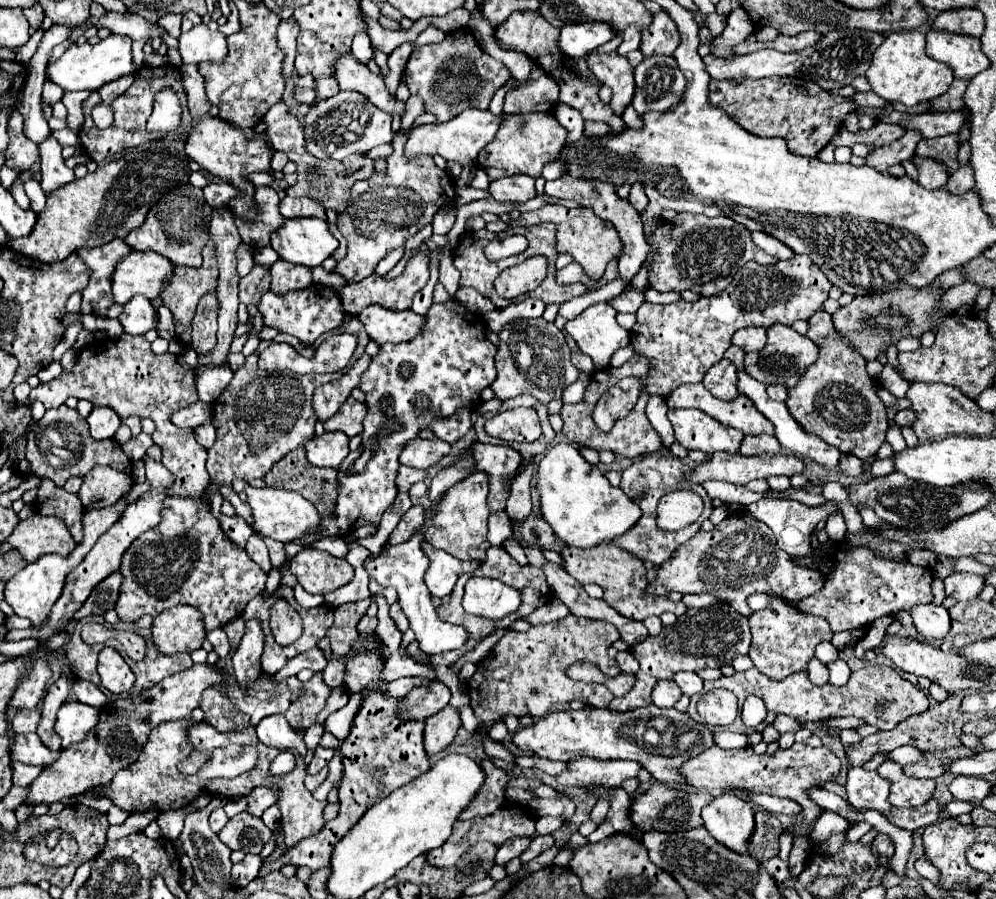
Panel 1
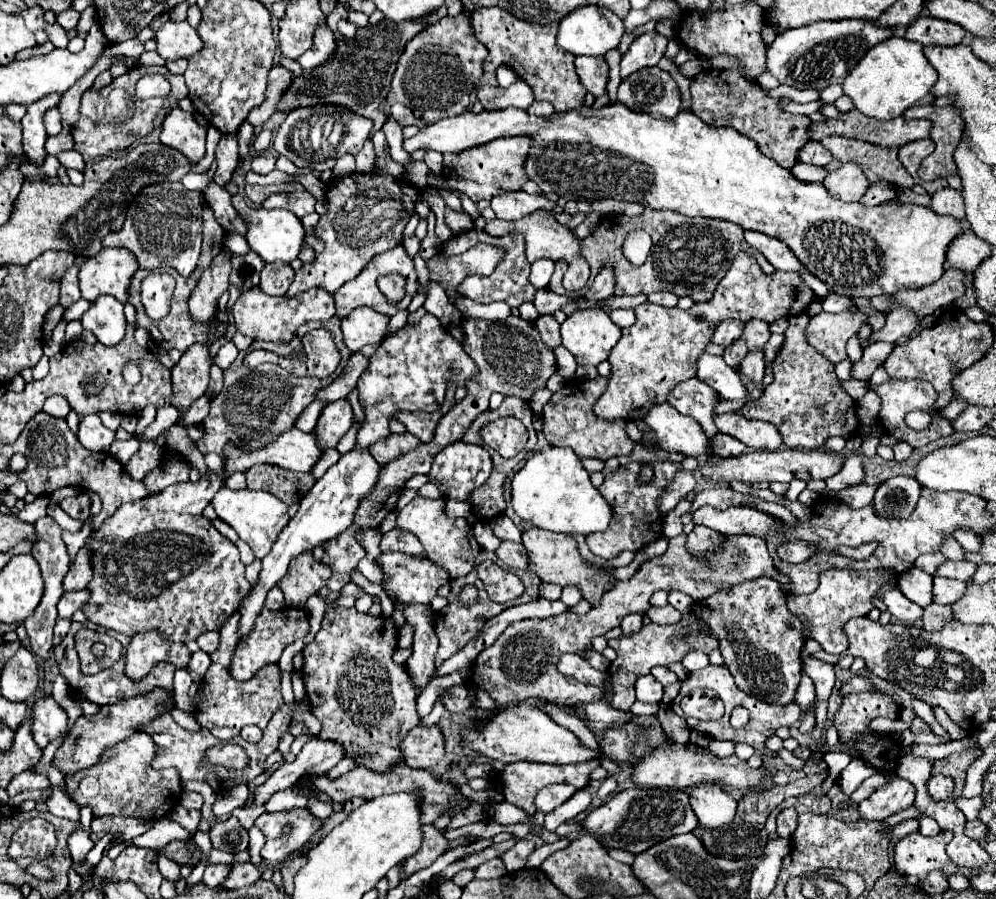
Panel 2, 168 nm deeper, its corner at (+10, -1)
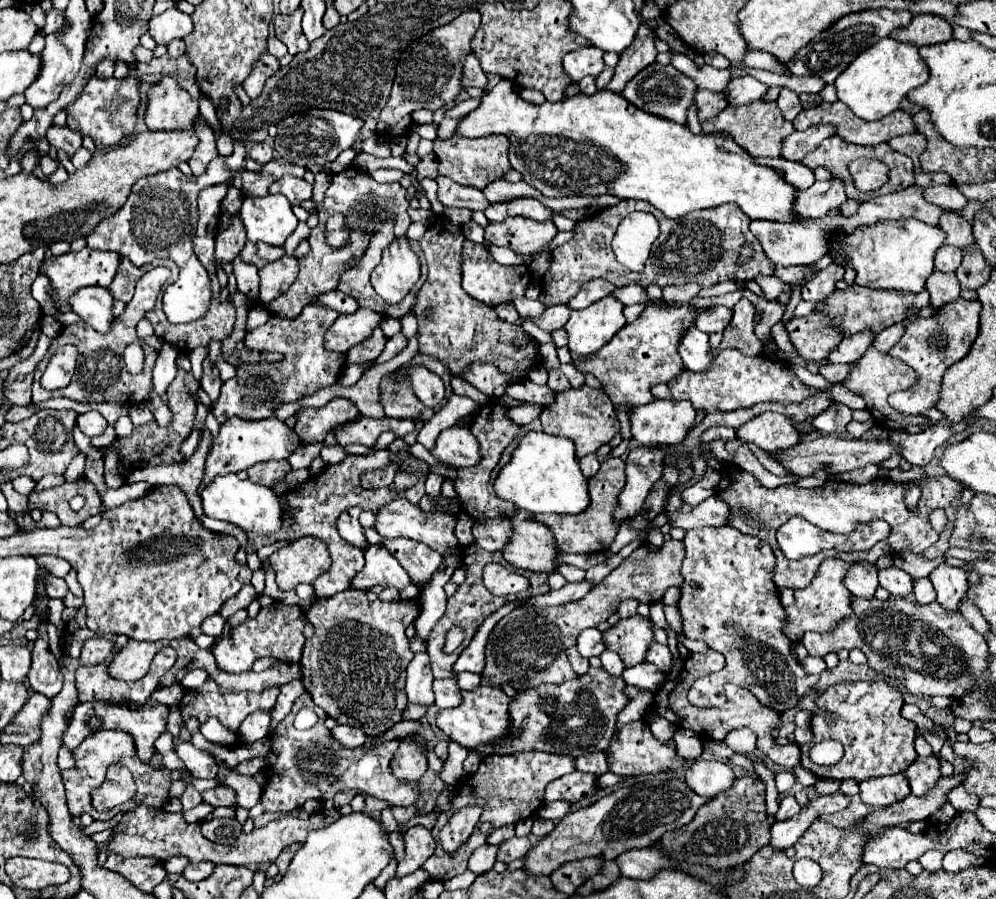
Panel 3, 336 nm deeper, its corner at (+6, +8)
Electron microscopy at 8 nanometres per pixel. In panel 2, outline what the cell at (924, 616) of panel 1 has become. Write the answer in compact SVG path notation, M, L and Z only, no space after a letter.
M900 590L886 592L884 604L888 606L890 614L896 616L904 624L916 624L924 616L924 608L920 608L918 604L914 604L912 600L908 600Z

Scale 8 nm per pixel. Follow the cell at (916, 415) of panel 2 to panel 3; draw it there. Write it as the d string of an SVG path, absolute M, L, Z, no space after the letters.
M956 299L938 309L932 317L916 319L912 321L900 341L888 351L888 355L904 361L908 367L916 371L918 385L912 385L906 391L892 393L888 397L888 403L900 413L906 415L920 415L926 409L934 407L934 401L938 399L940 393L940 383L944 371L960 361L972 347L974 339L978 337L978 323L980 323L980 301L966 301L966 299Z

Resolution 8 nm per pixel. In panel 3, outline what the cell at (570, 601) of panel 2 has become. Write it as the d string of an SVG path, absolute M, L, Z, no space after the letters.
M562 565L562 567L558 567L556 571L558 571L560 575L564 575L566 581L580 581L580 579L584 579L584 571L578 569L578 567L574 567L574 565Z

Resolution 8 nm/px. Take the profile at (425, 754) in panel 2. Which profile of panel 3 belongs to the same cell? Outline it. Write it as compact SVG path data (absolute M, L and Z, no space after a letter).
M414 735L410 739L400 741L400 747L390 761L390 769L392 775L400 781L420 781L420 777L428 769L424 757L424 739L420 735Z

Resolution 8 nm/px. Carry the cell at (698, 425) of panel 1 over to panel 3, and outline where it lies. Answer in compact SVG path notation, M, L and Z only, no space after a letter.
M650 401L630 411L632 437L644 447L680 443L694 423L690 401Z

